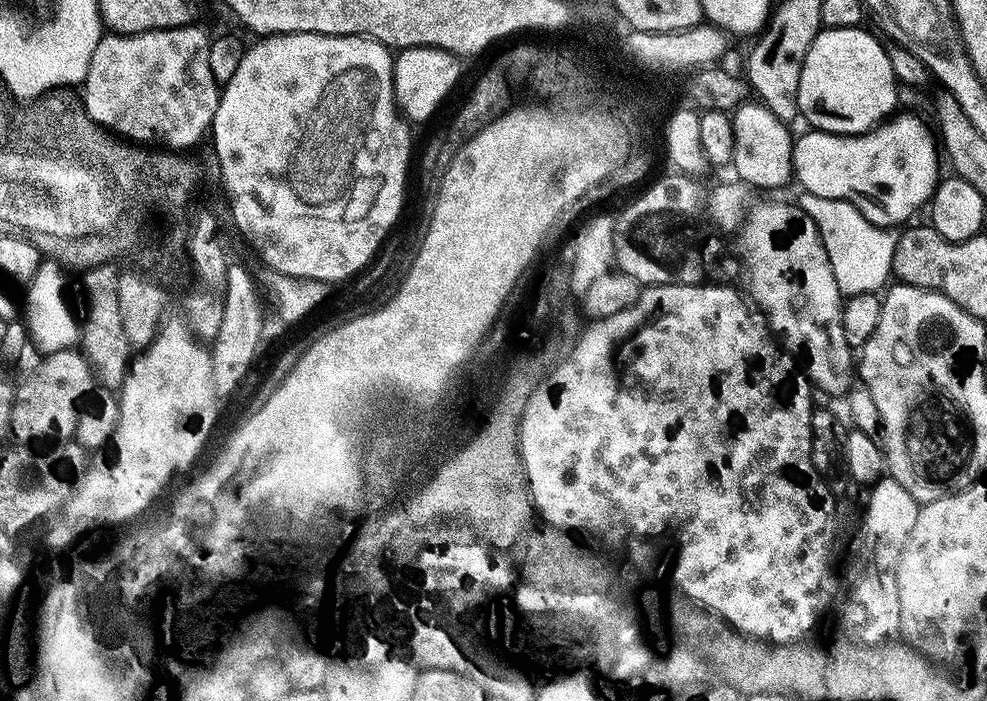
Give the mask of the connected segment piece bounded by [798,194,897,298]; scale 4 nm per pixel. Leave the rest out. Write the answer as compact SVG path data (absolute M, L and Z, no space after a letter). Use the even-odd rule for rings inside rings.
M807 194L801 197L798 207L816 223L841 293L848 298L883 293L893 279L897 237L889 229L866 222L864 215L845 200L818 198Z

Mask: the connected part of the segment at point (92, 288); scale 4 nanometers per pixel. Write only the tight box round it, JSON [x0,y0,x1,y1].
[80,264,134,392]

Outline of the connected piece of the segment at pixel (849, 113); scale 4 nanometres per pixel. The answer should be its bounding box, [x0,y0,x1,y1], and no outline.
[796,27,901,136]

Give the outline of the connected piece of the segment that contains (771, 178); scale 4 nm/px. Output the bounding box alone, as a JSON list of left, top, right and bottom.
[730,102,794,192]

